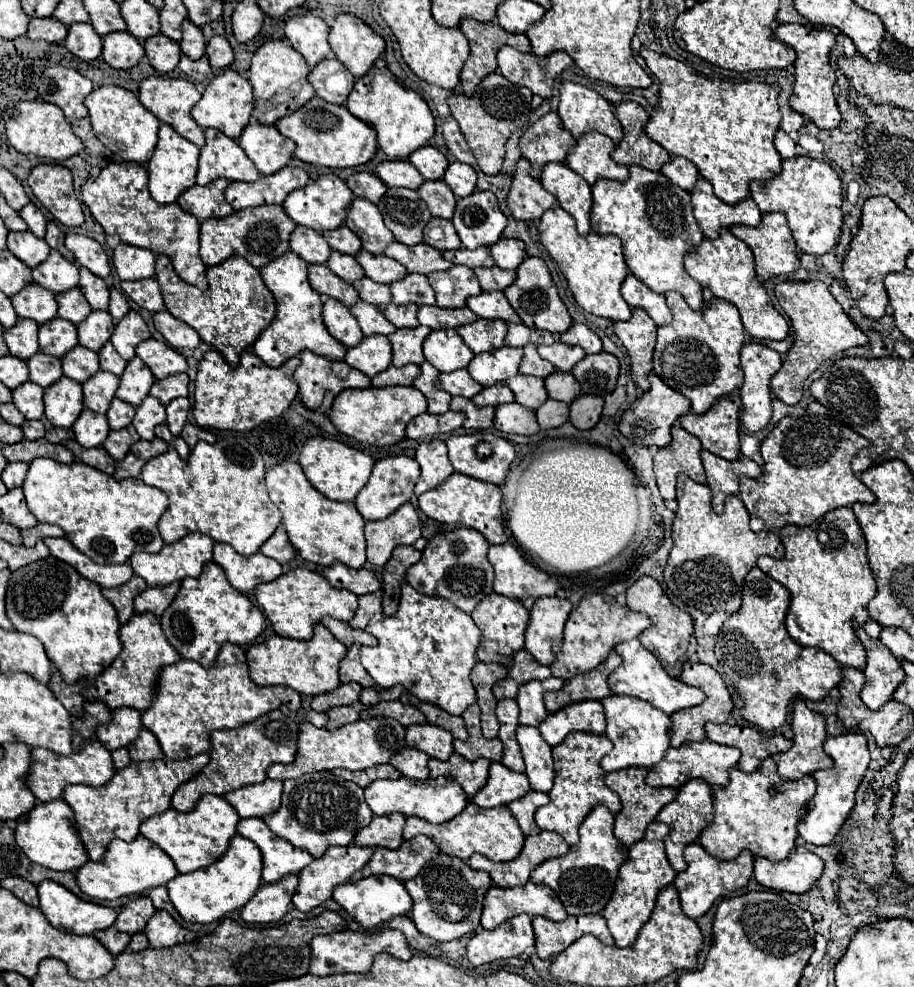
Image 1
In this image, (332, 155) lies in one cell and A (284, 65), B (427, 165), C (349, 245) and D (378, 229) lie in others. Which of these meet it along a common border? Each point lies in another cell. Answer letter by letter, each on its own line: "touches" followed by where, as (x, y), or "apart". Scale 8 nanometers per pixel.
A: touches (294, 111)
B: apart
C: apart
D: apart

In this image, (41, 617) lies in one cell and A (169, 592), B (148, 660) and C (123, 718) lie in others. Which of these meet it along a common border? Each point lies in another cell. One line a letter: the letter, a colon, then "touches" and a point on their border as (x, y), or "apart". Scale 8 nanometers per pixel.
A: apart
B: touches (115, 658)
C: apart

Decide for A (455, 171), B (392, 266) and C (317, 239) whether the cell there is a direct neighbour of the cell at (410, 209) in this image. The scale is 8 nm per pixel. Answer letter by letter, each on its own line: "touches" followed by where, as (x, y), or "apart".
A: apart
B: apart
C: apart

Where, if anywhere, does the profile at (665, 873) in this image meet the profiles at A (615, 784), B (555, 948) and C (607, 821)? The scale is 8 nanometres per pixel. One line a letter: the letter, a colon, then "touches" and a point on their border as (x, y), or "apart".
A: touches (642, 835)
B: touches (608, 927)
C: touches (615, 880)

